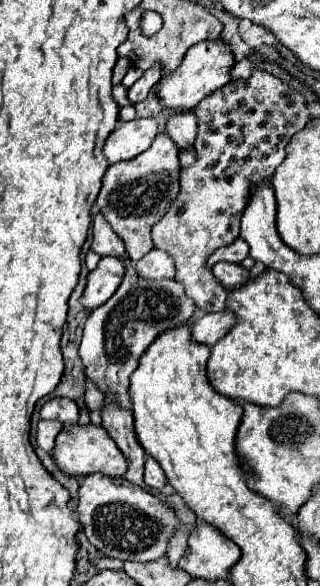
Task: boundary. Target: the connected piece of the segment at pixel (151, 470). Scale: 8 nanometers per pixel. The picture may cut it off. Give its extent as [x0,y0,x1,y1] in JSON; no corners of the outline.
[145,458,167,490]

